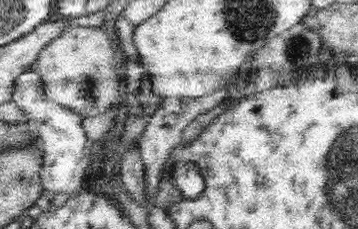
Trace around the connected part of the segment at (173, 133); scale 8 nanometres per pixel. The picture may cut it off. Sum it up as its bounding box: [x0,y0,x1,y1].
[139,89,228,201]

